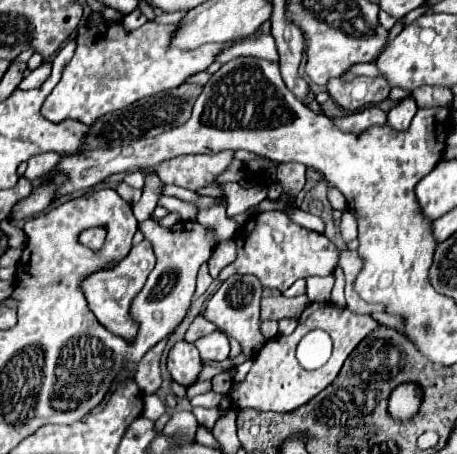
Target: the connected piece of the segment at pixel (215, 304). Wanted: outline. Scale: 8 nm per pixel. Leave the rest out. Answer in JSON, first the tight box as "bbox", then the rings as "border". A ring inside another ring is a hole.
{"bbox":[204,275,266,355],"border":[[[232,275],[228,277],[220,289],[214,293],[214,297],[208,301],[204,317],[208,321],[212,321],[220,331],[228,333],[230,337],[234,337],[244,355],[254,355],[258,353],[260,347],[264,347],[266,339],[260,333],[260,297],[262,297],[262,283],[258,277],[254,275]]]}

